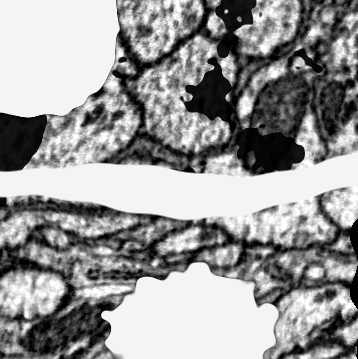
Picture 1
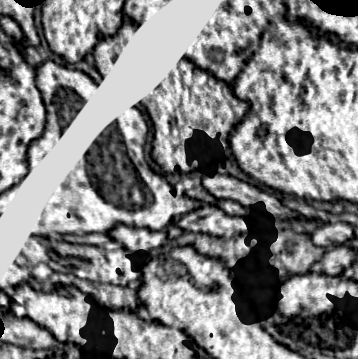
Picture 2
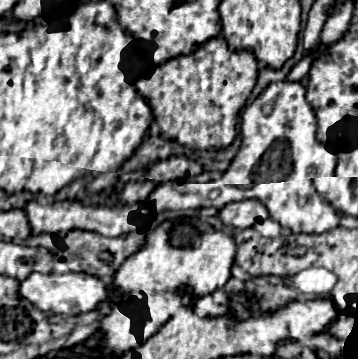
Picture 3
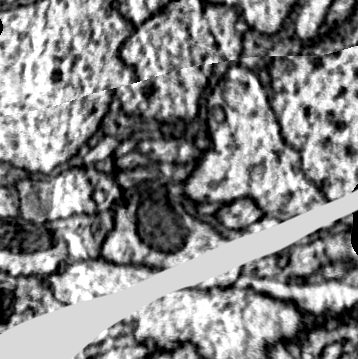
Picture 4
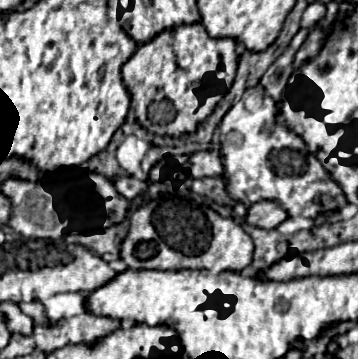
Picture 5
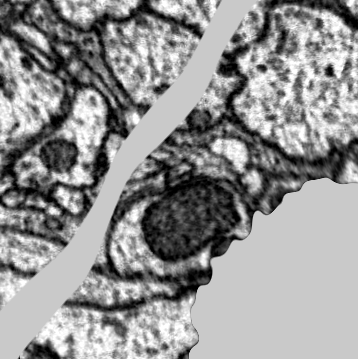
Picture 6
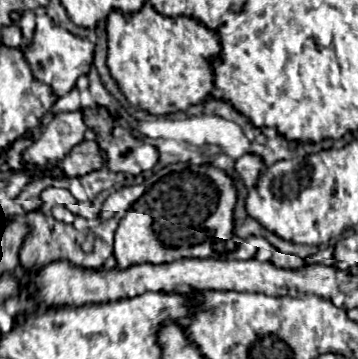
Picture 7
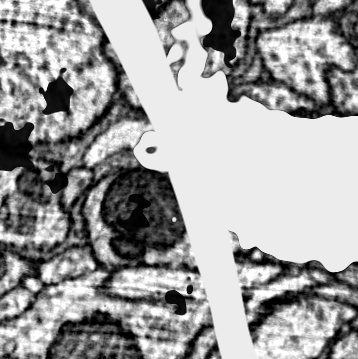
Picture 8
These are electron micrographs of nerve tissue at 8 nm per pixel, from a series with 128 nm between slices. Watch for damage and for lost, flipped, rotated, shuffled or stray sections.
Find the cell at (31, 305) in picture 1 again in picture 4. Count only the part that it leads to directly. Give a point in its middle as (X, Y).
(228, 323)

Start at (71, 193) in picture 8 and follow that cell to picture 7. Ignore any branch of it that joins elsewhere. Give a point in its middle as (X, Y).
(248, 167)

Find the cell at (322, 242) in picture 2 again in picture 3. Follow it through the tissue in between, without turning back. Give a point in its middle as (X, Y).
(12, 225)

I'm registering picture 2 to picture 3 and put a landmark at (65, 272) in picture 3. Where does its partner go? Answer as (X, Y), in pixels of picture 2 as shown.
(292, 278)

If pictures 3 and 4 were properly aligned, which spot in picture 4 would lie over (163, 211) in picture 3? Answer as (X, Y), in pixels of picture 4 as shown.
(146, 198)

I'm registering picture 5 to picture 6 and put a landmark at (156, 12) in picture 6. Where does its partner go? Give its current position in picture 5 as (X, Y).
(188, 16)

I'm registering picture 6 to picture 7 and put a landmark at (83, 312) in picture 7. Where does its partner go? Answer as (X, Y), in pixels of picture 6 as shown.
(94, 310)

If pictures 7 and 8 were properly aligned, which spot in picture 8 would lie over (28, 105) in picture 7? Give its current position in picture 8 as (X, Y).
(336, 95)

